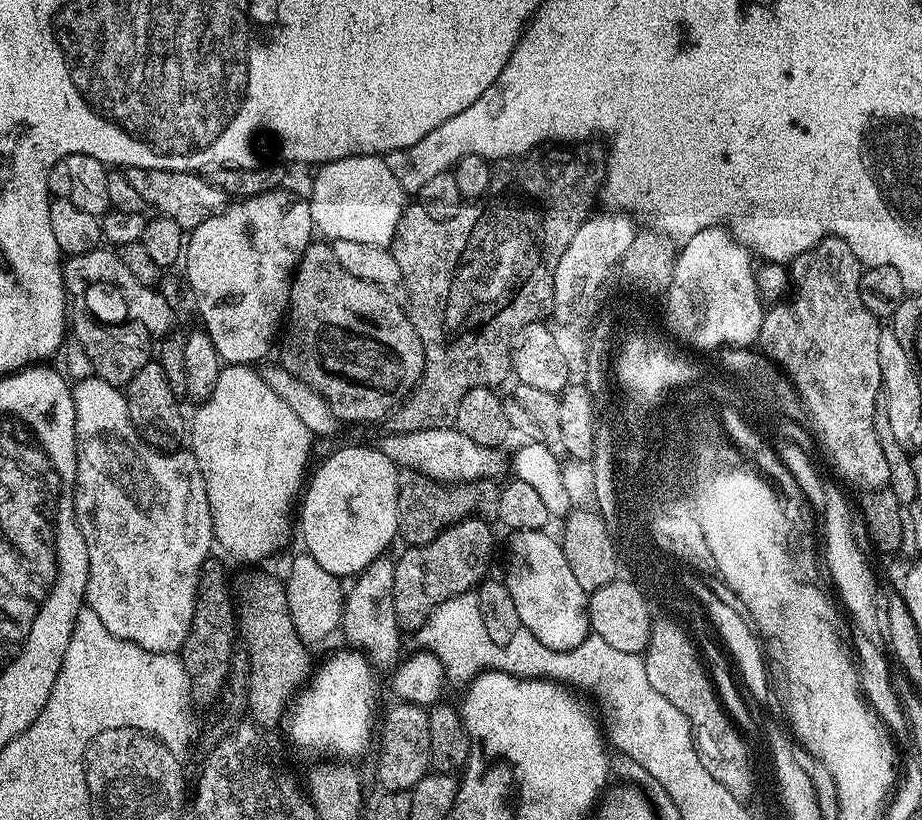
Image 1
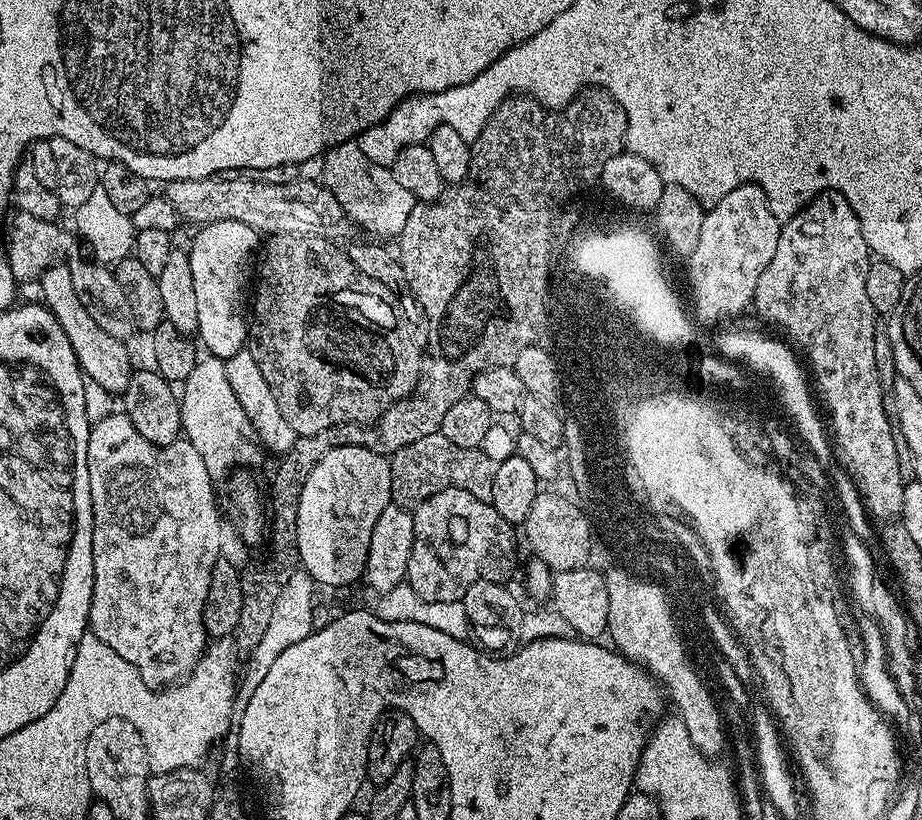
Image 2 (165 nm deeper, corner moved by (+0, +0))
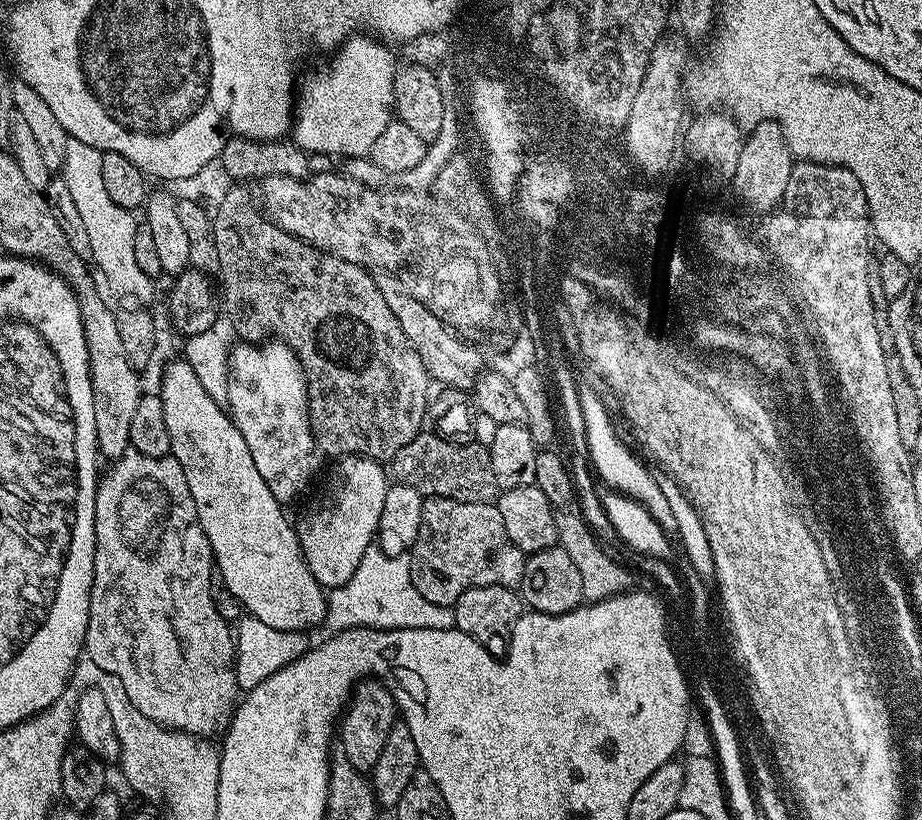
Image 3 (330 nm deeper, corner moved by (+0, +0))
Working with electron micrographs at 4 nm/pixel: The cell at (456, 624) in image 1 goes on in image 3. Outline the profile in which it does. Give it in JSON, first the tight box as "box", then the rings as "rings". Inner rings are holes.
{"box":[325,543,455,633],"rings":[[[372,543],[362,554],[354,577],[342,587],[331,589],[326,597],[325,627],[337,633],[355,627],[376,629],[450,629],[455,627],[455,609],[436,604],[418,594],[410,574],[409,555],[386,555]]]}

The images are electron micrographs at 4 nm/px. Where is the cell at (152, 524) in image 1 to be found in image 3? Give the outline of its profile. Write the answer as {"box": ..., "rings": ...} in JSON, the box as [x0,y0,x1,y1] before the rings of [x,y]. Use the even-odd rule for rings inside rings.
{"box":[86,451,238,738],"rings":[[[126,451],[107,465],[108,473],[99,477],[96,485],[96,549],[94,550],[94,574],[90,594],[90,618],[86,630],[86,653],[102,669],[117,675],[134,706],[158,724],[177,732],[190,732],[197,738],[211,737],[211,732],[223,733],[228,727],[233,711],[238,703],[236,683],[236,642],[229,621],[216,612],[212,597],[212,577],[214,575],[213,552],[195,509],[194,498],[187,486],[182,466],[171,455],[150,458],[141,452]]]}

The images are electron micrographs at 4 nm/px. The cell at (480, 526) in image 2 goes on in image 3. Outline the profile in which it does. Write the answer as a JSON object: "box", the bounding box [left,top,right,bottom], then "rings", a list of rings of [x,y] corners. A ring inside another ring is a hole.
{"box":[410,496,526,606],"rings":[[[434,496],[425,499],[422,506],[422,526],[410,557],[410,574],[418,594],[429,602],[452,606],[463,592],[478,586],[515,589],[524,573],[526,554],[510,542],[510,534],[506,534],[506,526],[502,526],[502,514],[498,514],[495,503],[475,504]]]}

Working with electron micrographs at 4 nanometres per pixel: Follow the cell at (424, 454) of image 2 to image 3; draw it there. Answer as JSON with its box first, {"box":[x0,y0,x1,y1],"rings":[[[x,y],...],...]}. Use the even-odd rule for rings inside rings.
{"box":[390,430,498,504],"rings":[[[424,430],[415,436],[390,462],[390,472],[399,483],[418,490],[425,498],[441,496],[462,502],[487,504],[498,495],[494,466],[490,466],[487,447],[477,443],[455,444],[436,435],[435,431]]]}

